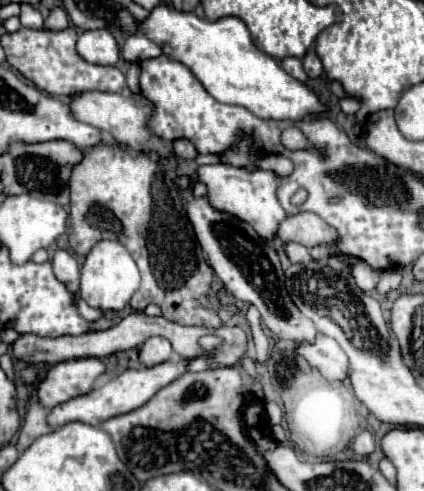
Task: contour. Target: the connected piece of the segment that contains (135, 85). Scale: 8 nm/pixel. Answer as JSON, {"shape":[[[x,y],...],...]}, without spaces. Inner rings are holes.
{"shape":[[[131,63],[129,71],[125,73],[125,79],[127,79],[131,93],[139,93],[139,65],[137,63]]]}

